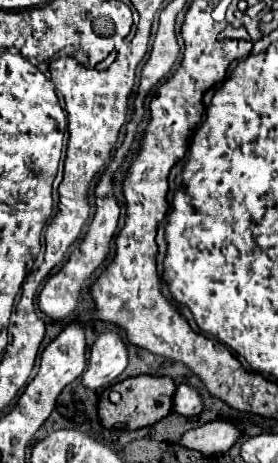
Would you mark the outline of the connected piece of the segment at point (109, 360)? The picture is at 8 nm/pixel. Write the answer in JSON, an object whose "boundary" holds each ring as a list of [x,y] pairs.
{"boundary":[[[103,332],[95,340],[91,354],[89,354],[89,366],[83,372],[81,382],[85,388],[99,390],[103,386],[113,384],[113,380],[125,370],[127,366],[127,348],[119,334],[115,332]]]}

